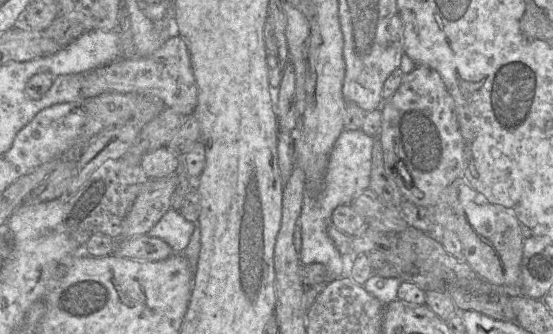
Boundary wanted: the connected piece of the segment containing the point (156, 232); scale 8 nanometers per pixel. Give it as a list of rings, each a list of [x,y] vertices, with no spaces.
[[[170,208],[147,233],[165,241],[176,253],[181,253],[188,246],[195,229],[195,223],[186,220],[183,215]]]

